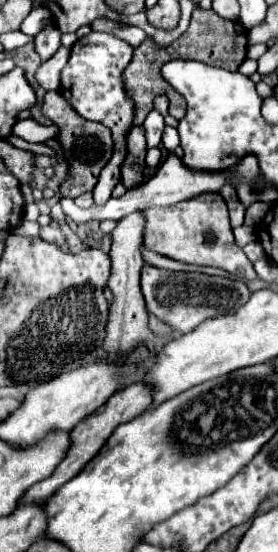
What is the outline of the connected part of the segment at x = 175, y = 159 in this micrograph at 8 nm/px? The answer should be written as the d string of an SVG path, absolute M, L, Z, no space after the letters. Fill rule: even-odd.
M170 151L166 155L166 159L162 161L162 165L160 165L160 169L156 171L154 177L150 177L138 189L126 191L122 197L110 197L104 205L92 205L88 209L78 207L72 199L60 199L60 205L62 205L64 215L70 221L76 221L76 223L90 223L90 221L104 221L104 219L118 221L124 215L128 215L132 211L138 211L138 209L144 211L150 205L176 205L178 201L184 201L184 199L190 199L190 197L198 197L202 193L220 191L222 185L226 185L226 183L230 183L230 181L228 181L228 177L224 173L198 173L198 169L186 169L186 165L182 165L182 159L174 151Z

